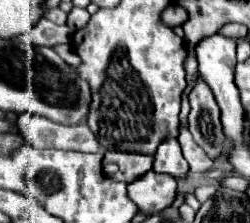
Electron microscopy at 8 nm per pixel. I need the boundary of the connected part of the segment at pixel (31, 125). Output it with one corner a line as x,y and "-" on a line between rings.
23,114
17,122
23,138
35,148
61,148
61,150
81,150
99,152
99,140
87,124
63,126
41,116

